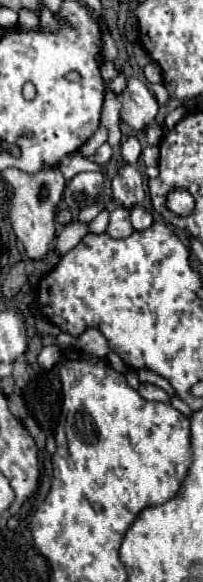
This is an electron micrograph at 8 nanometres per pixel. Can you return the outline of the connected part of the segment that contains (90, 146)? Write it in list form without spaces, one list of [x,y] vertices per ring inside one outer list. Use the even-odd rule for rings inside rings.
[[[101,124],[99,126],[99,130],[81,146],[81,154],[87,158],[87,156],[91,156],[91,154],[95,154],[95,150],[103,144],[103,142],[107,142],[107,128]]]

